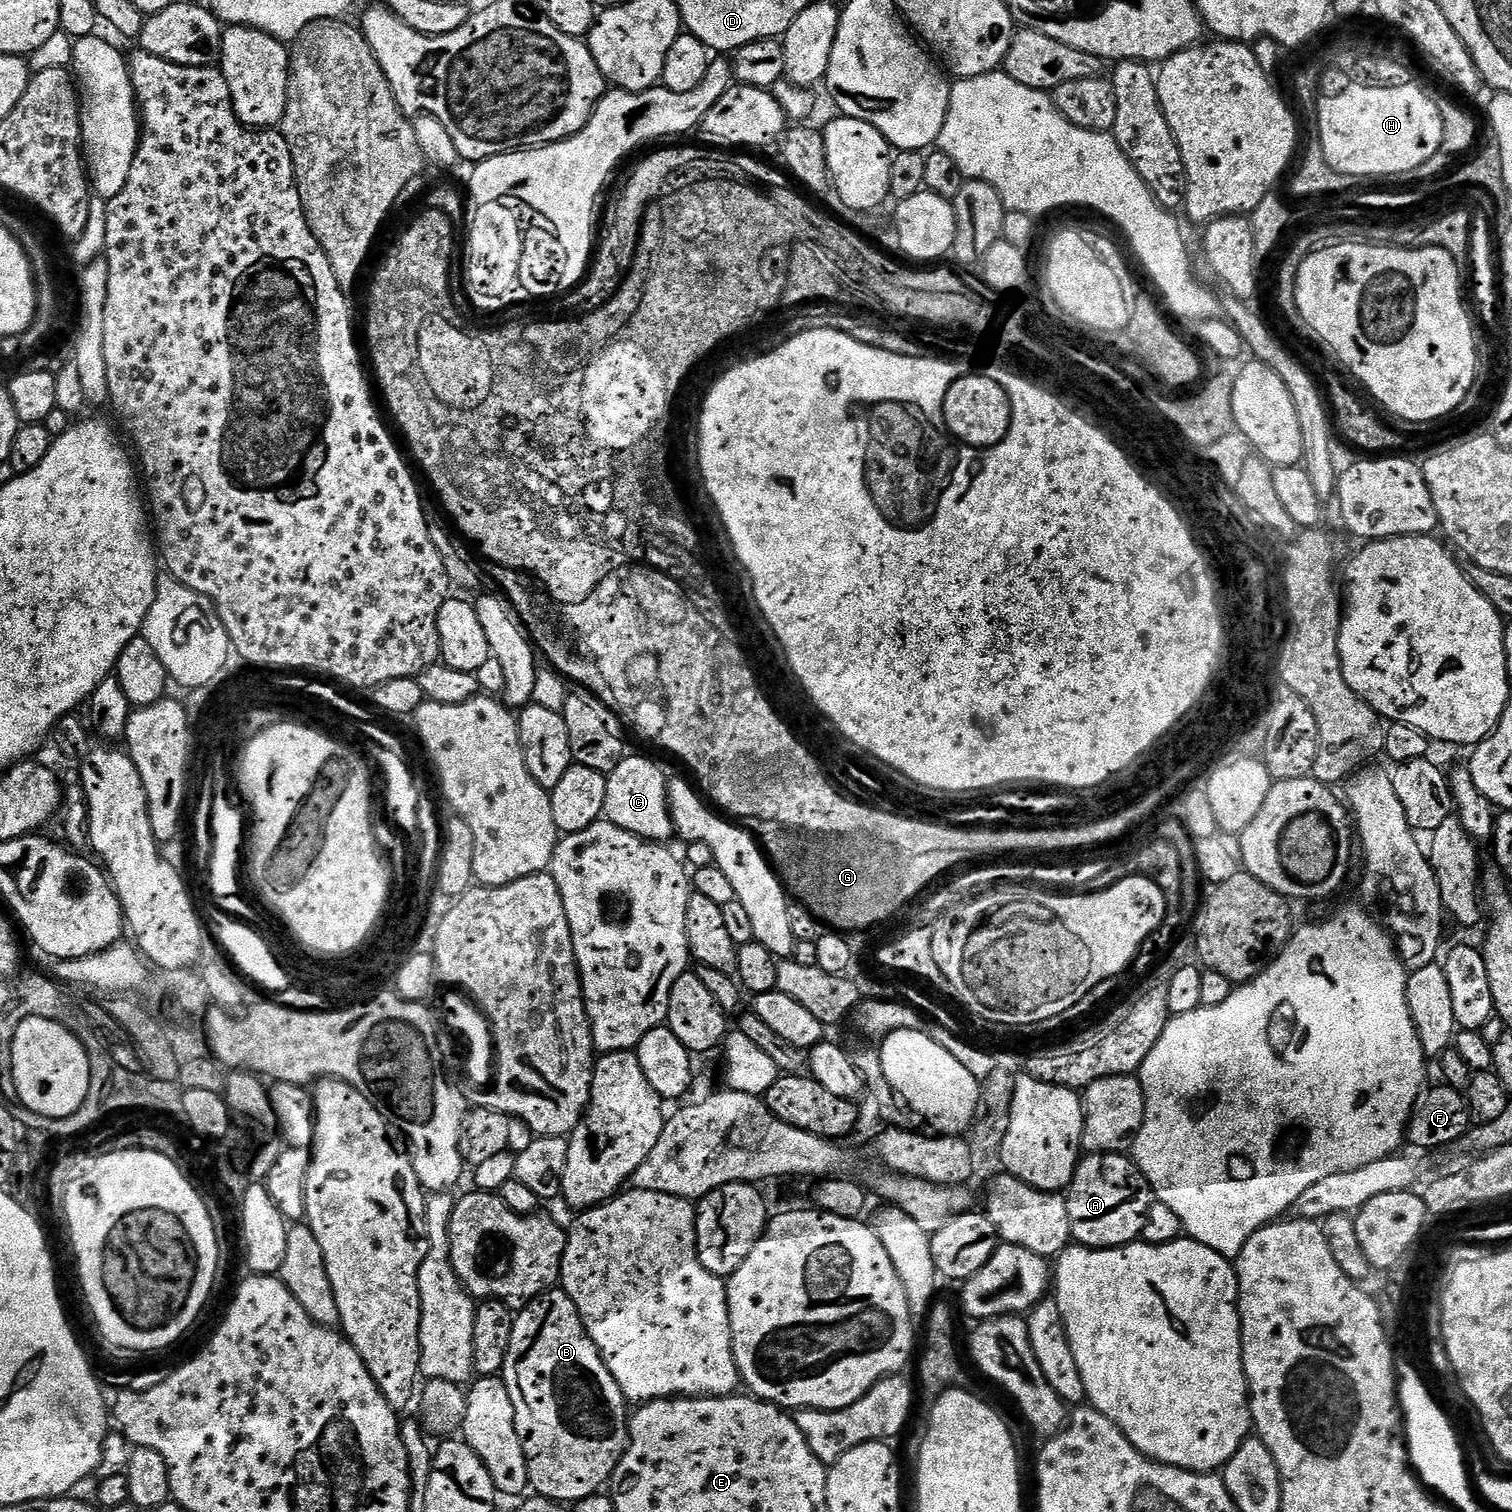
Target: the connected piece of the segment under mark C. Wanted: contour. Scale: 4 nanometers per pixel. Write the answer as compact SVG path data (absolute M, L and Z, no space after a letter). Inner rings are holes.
M625 755L623 762L607 773L604 816L614 826L643 840L668 842L673 839L672 810L668 807L669 777L652 760L644 756Z

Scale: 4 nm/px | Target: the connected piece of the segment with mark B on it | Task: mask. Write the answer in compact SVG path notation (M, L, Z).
M555 1288L544 1292L538 1298L531 1300L524 1308L513 1317L512 1334L510 1334L510 1344L508 1344L507 1354L502 1369L502 1379L506 1390L510 1390L510 1402L514 1402L514 1422L518 1430L518 1438L522 1442L522 1454L526 1454L526 1466L528 1467L528 1482L531 1491L537 1496L544 1496L548 1500L557 1502L579 1502L597 1495L600 1488L609 1483L612 1475L616 1473L616 1468L620 1464L620 1459L628 1449L628 1421L630 1419L630 1408L624 1399L622 1390L618 1382L614 1382L614 1374L606 1366L606 1362L600 1357L600 1351L594 1345L589 1332L585 1329L585 1324L578 1314L578 1308L574 1305L574 1300L566 1295L562 1288Z

